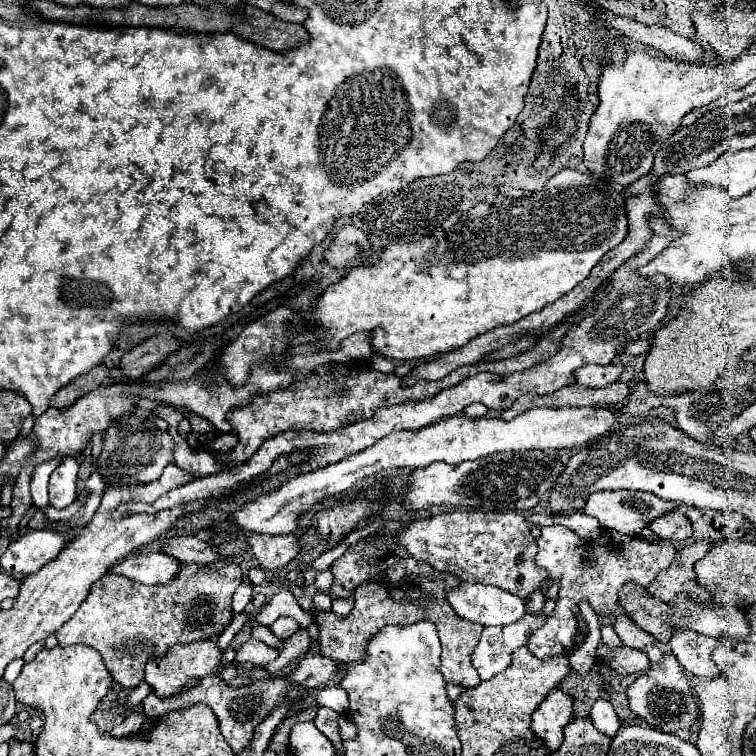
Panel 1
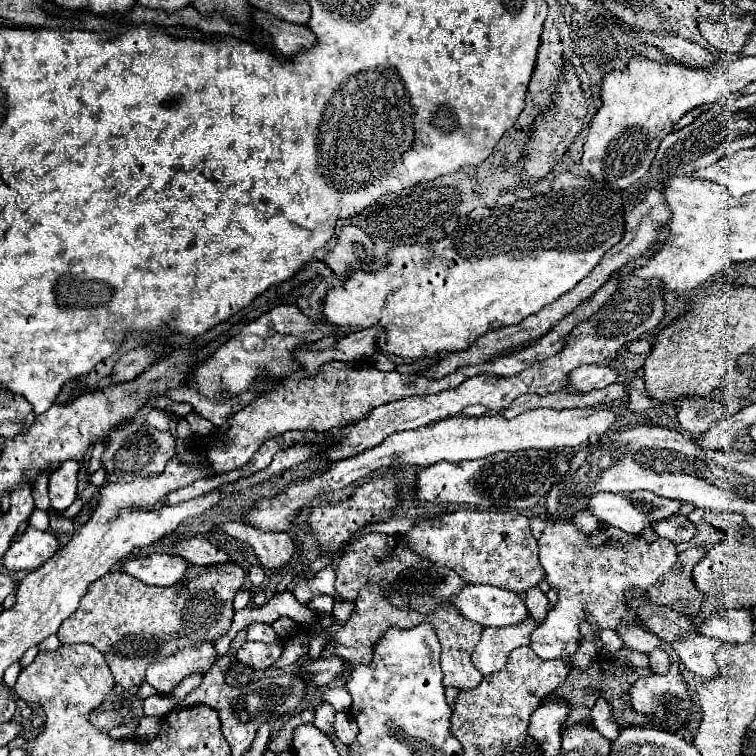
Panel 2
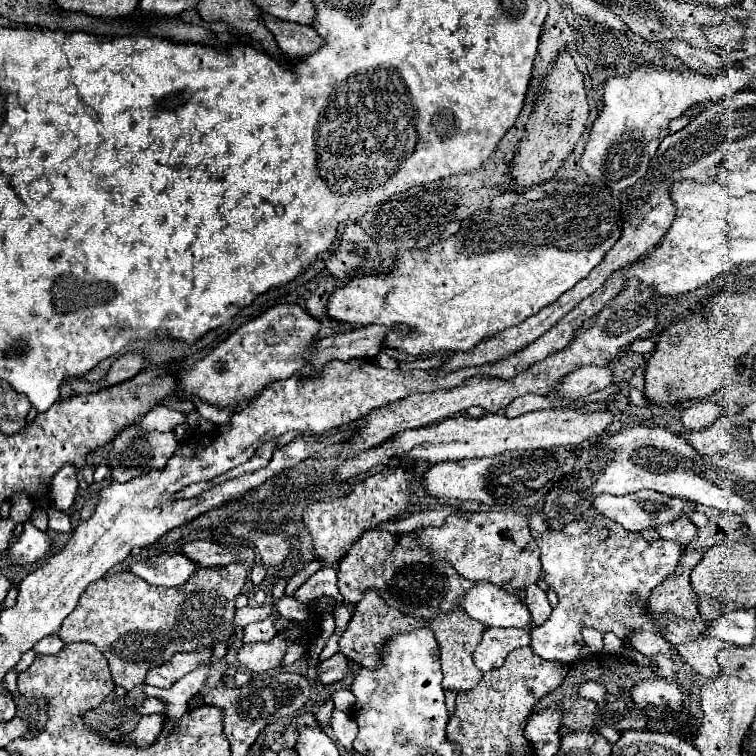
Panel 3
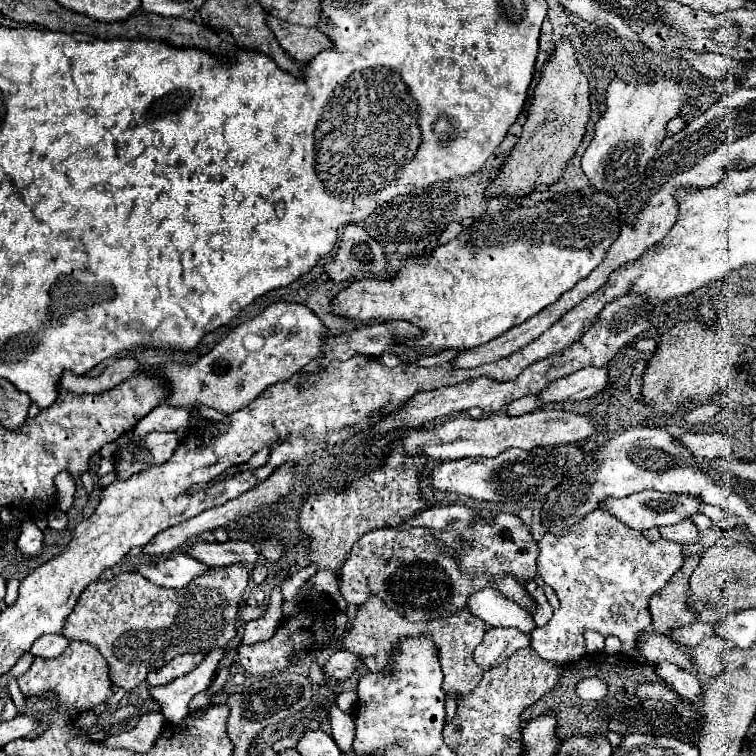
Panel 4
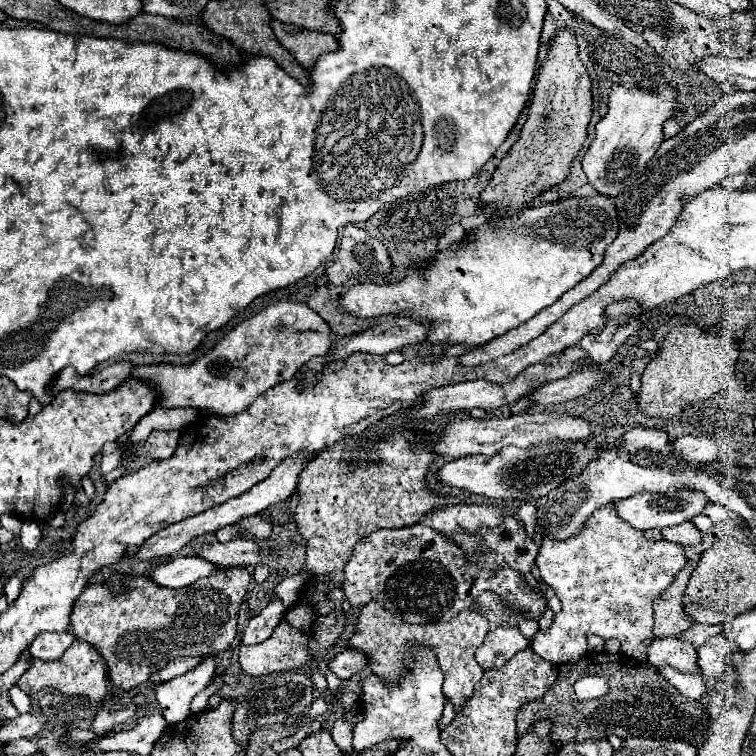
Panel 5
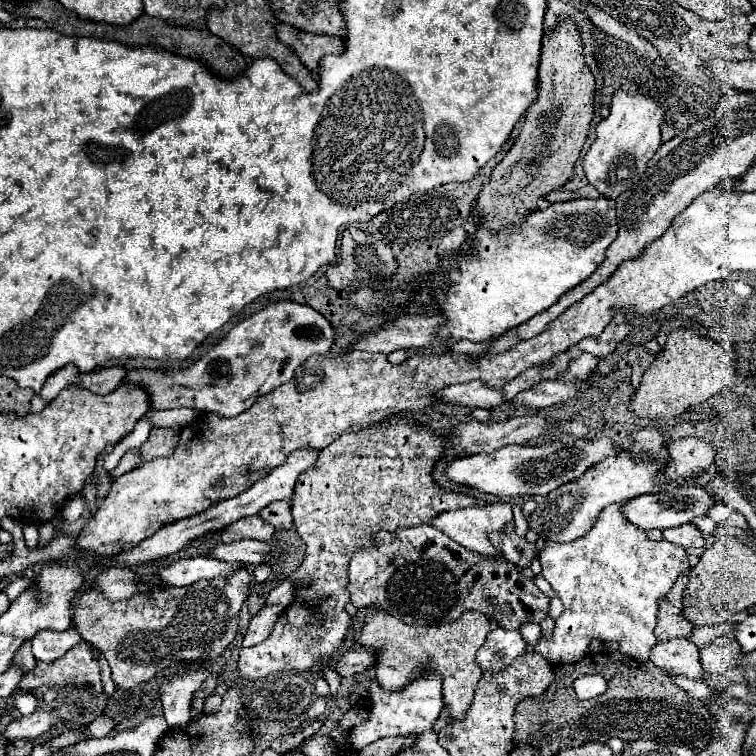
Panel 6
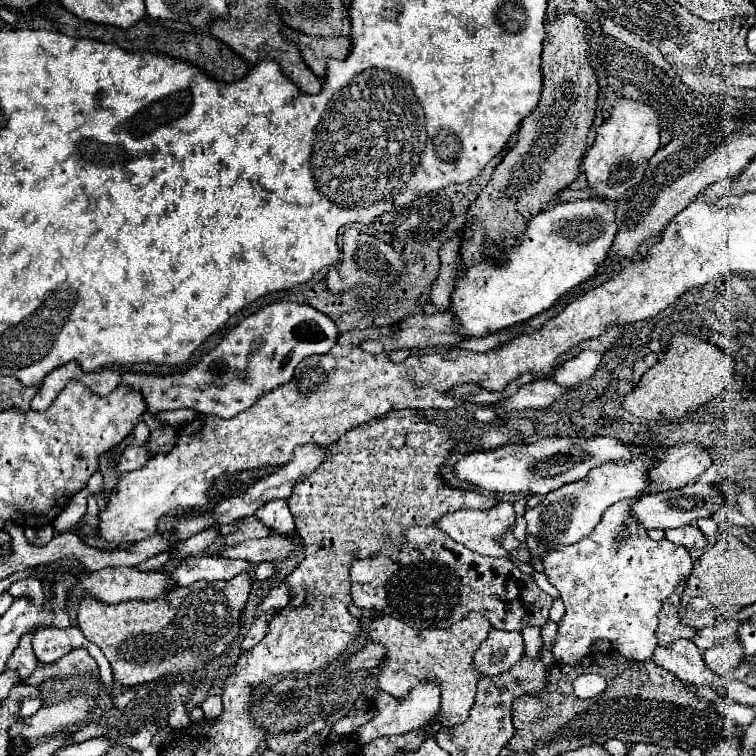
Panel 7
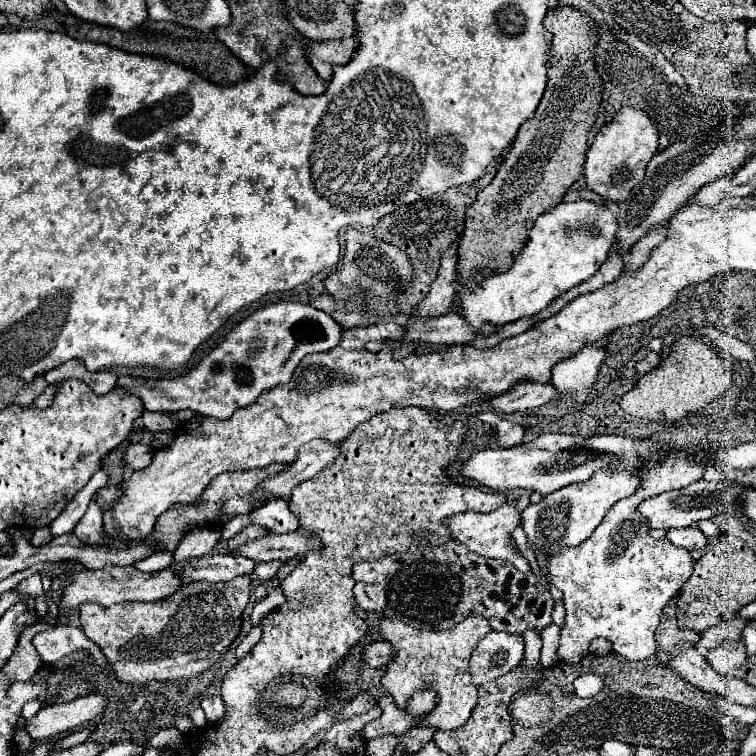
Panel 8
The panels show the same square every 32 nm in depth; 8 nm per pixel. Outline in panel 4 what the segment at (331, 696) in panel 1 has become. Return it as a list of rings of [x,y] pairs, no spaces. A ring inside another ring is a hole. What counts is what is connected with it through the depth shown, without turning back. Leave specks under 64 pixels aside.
[[[344,690],[344,692],[338,692],[338,694],[336,694],[336,706],[338,706],[342,712],[350,714],[350,712],[354,710],[354,704],[356,704],[356,694],[354,694],[354,692]]]

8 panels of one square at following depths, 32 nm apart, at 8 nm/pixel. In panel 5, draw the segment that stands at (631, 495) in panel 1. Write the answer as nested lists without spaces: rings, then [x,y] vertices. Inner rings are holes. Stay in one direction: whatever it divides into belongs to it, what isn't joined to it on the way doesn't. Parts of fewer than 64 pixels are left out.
[[[680,490],[680,492],[642,492],[624,500],[612,502],[616,514],[624,518],[632,528],[636,530],[648,530],[648,528],[666,528],[666,526],[676,526],[686,520],[692,520],[694,516],[702,514],[706,506],[706,498],[700,492],[690,492],[690,490]]]

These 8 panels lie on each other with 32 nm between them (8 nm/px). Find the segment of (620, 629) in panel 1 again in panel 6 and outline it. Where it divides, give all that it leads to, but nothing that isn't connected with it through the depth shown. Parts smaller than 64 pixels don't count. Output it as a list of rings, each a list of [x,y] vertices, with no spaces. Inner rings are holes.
[[[686,638],[656,642],[650,652],[650,662],[662,670],[672,670],[688,678],[706,678],[698,648]]]

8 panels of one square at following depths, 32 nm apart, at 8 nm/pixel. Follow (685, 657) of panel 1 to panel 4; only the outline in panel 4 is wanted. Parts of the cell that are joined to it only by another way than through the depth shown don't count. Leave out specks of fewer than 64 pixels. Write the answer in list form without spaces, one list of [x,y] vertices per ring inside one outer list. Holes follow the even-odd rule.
[[[708,636],[704,638],[700,644],[696,646],[682,646],[684,652],[690,652],[690,660],[696,668],[698,674],[704,676],[716,676],[722,672],[722,662],[720,662],[720,654],[728,648],[732,648],[734,644],[728,644],[728,640],[718,638],[718,636]]]

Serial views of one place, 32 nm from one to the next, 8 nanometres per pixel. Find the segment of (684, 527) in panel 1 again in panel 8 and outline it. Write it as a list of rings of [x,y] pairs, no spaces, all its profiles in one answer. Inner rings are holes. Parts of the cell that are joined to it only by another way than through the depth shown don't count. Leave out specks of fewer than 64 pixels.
[[[688,526],[688,528],[680,528],[680,530],[668,530],[666,538],[674,546],[682,546],[686,550],[700,550],[708,544],[708,538],[696,526]]]

